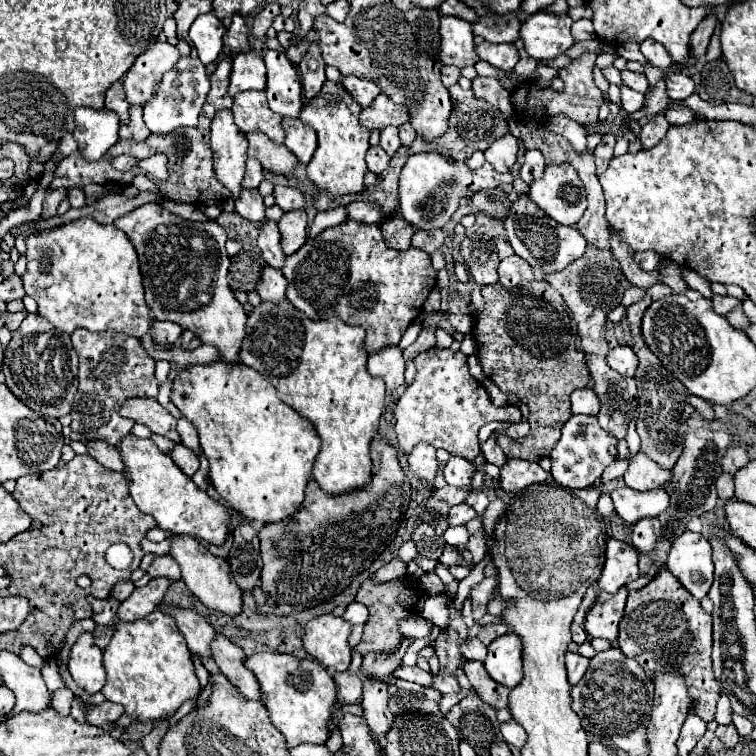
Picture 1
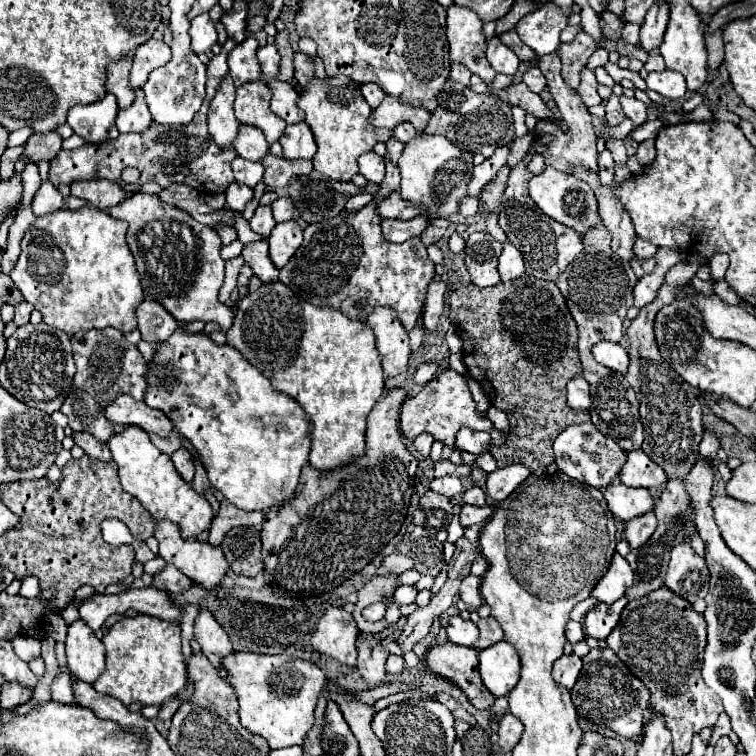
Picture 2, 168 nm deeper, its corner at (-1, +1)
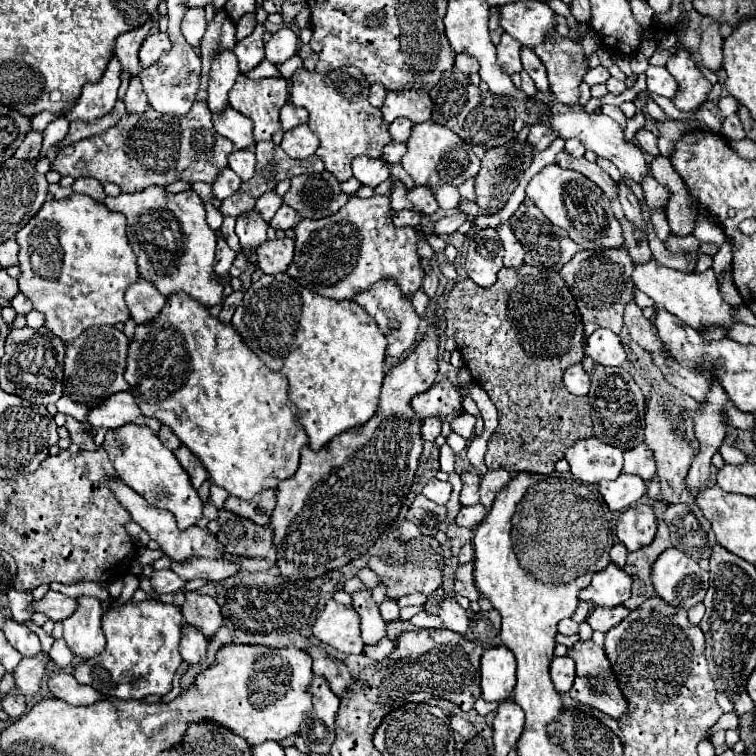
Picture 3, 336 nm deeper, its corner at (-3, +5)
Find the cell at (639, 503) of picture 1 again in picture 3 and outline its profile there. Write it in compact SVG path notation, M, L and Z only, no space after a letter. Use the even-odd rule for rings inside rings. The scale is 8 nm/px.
M619 475L613 481L601 481L599 493L603 495L607 507L611 511L625 511L629 505L635 505L643 495L647 487L645 481L641 481L637 475Z

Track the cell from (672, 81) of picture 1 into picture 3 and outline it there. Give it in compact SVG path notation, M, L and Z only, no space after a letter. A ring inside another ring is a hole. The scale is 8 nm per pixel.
M649 65L645 75L647 75L647 91L649 93L673 99L673 95L677 93L677 81L673 79L673 75L669 75L669 71L665 67Z

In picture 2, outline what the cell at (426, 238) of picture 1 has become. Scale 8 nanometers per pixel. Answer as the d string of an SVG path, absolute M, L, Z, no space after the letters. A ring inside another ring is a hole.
M438 218L435 221L431 221L421 235L421 241L425 245L436 244L441 239L450 224L450 221L445 218Z

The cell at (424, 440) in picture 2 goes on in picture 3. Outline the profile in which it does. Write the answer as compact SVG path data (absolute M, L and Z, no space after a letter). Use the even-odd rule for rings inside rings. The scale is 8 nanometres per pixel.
M425 419L421 425L421 437L425 441L435 441L441 435L441 421L439 419Z

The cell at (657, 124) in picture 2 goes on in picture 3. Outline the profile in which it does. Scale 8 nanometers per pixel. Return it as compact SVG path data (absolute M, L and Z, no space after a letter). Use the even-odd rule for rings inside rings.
M683 45L677 47L677 53L673 53L669 57L665 67L679 83L677 95L673 97L673 103L677 109L681 109L681 111L697 109L707 101L711 83L705 79L705 75L693 61L693 53L689 49L685 49Z

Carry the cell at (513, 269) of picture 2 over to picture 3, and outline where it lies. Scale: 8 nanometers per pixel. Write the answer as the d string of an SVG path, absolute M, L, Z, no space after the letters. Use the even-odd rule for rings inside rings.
M501 223L501 225L497 227L497 233L499 233L499 237L501 237L501 241L503 241L503 247L505 247L505 257L503 257L505 267L509 267L509 269L521 267L525 253L523 253L521 243L515 239L509 223Z

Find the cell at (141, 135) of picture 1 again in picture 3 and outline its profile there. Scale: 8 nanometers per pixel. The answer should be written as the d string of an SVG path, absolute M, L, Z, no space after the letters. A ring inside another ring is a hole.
M131 77L131 83L129 83L127 95L125 95L125 107L127 107L127 113L145 113L149 109L149 103L145 99L139 77Z

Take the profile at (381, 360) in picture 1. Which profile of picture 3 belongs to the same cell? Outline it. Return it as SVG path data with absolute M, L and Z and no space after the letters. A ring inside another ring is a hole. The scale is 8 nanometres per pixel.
M379 281L373 287L369 287L369 291L361 291L361 295L355 297L355 301L375 319L375 323L379 325L379 329L385 333L387 337L387 355L401 359L405 357L405 353L411 349L413 341L415 341L415 333L419 327L419 317L413 311L413 305L407 297L401 295L399 287L391 281Z

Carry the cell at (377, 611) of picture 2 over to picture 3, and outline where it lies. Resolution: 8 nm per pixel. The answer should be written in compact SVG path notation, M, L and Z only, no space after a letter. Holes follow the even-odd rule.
M385 599L381 605L379 605L379 611L383 615L385 621L393 621L393 619L399 619L399 607L393 599Z

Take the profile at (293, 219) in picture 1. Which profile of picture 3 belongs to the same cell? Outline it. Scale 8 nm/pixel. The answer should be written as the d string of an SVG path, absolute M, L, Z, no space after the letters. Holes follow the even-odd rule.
M293 237L265 241L257 249L259 269L263 273L283 273L287 269L287 265L293 261L293 249L295 249Z

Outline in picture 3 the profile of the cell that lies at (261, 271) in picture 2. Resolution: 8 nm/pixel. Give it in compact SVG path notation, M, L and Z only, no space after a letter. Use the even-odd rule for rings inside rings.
M251 211L249 215L243 215L243 219L251 219L251 221L237 221L237 235L239 235L239 241L241 241L241 247L247 251L255 251L261 243L267 241L267 223L255 213Z

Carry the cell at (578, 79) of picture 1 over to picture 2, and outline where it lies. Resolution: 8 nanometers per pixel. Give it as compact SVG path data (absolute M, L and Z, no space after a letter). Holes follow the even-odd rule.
M585 31L577 33L577 37L571 43L563 43L557 49L561 63L563 63L561 73L565 75L565 83L569 83L573 89L579 87L579 73L595 49L597 49L597 45Z

